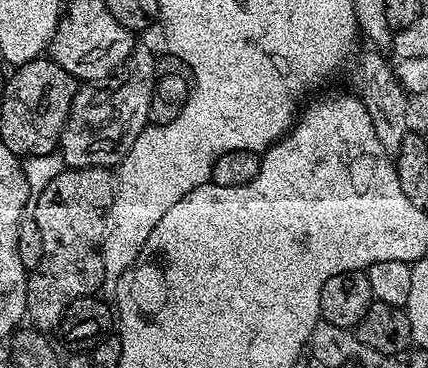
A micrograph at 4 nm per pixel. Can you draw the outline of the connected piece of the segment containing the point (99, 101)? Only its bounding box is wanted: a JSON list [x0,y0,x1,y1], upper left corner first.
[58,47,157,169]

